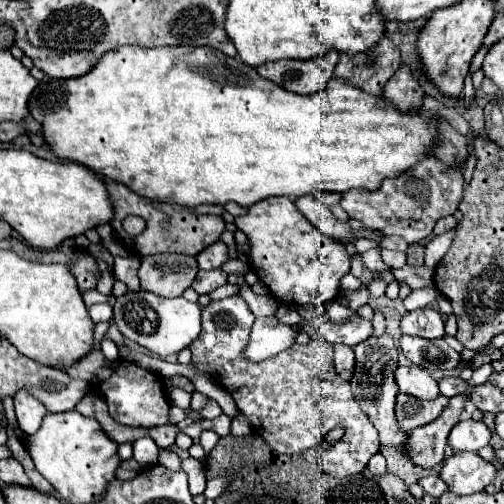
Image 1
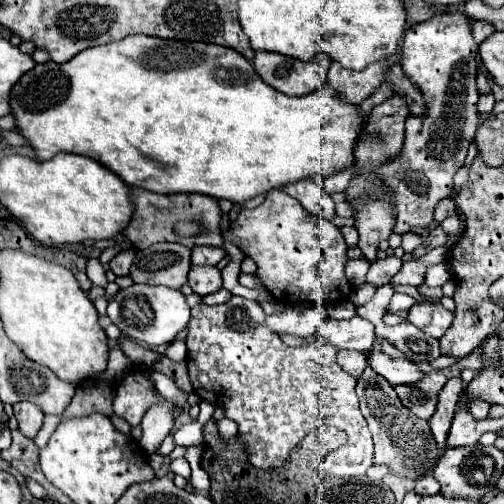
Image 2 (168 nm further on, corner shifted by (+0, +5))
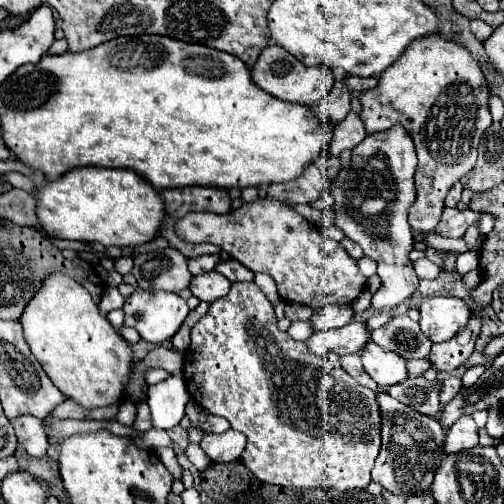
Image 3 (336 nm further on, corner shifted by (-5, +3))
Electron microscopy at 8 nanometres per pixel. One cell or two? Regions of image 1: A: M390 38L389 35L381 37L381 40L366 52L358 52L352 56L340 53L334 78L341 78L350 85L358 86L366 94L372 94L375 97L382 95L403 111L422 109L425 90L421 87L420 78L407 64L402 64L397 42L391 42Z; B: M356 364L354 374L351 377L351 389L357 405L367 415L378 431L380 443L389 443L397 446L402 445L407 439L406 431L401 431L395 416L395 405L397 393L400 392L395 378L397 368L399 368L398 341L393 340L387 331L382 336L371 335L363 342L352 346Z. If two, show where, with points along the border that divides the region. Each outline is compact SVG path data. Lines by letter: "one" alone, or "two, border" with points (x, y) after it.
A: two, border (401, 64), (384, 84), (382, 95)
B: one

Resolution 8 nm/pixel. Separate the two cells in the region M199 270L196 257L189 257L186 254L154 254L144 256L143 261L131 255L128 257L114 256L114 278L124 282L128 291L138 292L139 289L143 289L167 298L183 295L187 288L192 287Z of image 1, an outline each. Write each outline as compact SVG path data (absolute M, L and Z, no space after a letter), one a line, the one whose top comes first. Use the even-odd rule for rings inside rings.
M154 254L140 261L138 277L140 289L167 298L185 293L200 270L196 257L186 254Z
M114 256L114 278L124 282L128 291L138 292L140 289L139 268L140 261L136 257Z

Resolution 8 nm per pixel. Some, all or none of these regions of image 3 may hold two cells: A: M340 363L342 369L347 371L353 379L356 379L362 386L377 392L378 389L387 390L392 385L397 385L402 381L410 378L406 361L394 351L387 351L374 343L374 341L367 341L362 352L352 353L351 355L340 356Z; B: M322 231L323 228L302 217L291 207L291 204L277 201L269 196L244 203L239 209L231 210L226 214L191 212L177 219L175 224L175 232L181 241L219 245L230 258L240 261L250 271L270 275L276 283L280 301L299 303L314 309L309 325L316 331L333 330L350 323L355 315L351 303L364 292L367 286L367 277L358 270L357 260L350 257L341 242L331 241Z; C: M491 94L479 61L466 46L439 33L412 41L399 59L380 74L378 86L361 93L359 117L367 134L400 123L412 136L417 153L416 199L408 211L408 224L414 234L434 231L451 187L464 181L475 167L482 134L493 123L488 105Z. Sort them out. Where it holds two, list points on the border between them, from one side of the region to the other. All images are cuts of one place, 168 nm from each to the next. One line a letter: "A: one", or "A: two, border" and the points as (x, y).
A: two, border (359, 353), (365, 372), (377, 384), (378, 388)
B: two, border (350, 305), (330, 303), (314, 310)
C: one

